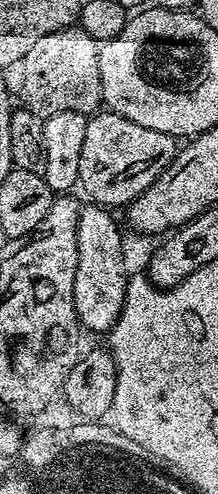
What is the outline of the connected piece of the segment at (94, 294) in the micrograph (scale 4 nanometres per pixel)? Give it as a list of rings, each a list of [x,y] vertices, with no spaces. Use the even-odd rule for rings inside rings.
[[[85,205],[81,208],[77,226],[77,268],[73,304],[80,326],[86,332],[112,331],[125,304],[129,275],[125,271],[125,255],[121,252],[121,231],[117,228],[113,215],[112,210],[100,205]]]

